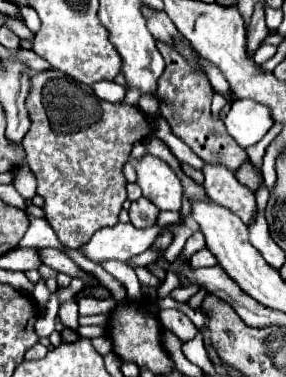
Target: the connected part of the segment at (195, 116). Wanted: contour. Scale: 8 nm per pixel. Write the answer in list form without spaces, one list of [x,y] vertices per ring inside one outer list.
[[[158,45],[162,55],[166,57],[166,73],[162,81],[158,81],[158,99],[160,113],[170,123],[176,137],[180,137],[202,161],[206,163],[224,163],[228,169],[236,171],[238,165],[248,157],[246,151],[228,135],[224,123],[210,113],[210,101],[214,89],[206,77],[198,77],[198,73],[190,73],[190,65],[174,53],[174,49],[166,49],[166,45]]]

